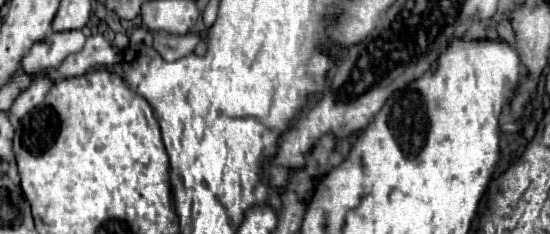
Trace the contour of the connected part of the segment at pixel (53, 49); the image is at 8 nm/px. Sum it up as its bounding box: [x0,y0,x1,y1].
[19,30,85,76]

